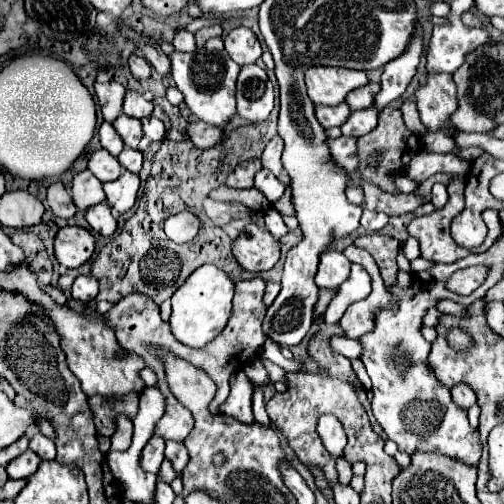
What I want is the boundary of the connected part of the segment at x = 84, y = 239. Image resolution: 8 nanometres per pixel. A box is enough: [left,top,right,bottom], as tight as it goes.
[55,226,95,268]

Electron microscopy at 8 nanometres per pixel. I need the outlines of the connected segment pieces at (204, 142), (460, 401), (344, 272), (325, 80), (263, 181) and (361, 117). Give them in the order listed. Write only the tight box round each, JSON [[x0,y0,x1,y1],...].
[[187,122,225,148],[451,384,477,410],[315,250,351,288],[305,66,369,106],[255,168,285,202],[341,108,379,136]]

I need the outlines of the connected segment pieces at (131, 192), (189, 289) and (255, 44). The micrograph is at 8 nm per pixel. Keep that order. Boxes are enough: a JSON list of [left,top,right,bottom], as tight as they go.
[[103,170,139,214],[169,264,235,346],[225,28,261,64]]

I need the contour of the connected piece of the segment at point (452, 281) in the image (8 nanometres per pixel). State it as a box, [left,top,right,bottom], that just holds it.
[447,266,487,296]

